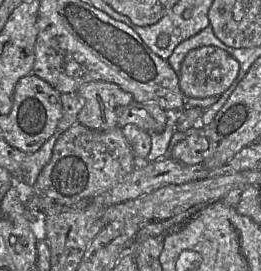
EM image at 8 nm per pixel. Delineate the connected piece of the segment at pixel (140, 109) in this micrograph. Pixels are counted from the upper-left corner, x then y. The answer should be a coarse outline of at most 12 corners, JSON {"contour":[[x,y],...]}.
{"contour":[[153,102],[116,108],[118,126],[151,133],[166,127],[167,111]]}

